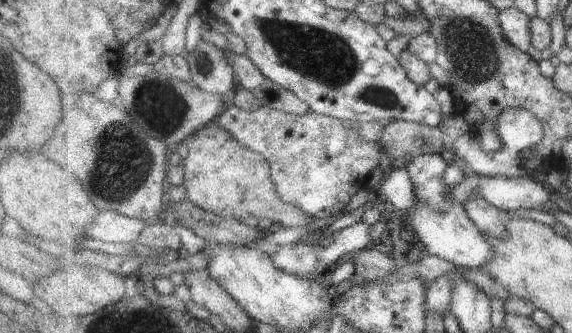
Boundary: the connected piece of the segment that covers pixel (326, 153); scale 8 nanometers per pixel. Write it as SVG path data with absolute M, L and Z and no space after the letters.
M228 103L222 110L220 117L216 116L216 124L225 128L246 148L259 152L270 163L272 172L272 182L276 186L276 192L280 200L290 204L312 215L316 220L328 221L332 214L342 212L350 204L352 197L356 196L358 190L365 186L365 180L374 167L379 166L380 153L383 149L378 142L364 140L360 134L352 127L350 120L340 120L330 116L318 114L310 110L308 114L290 114L274 110L268 105L254 108L252 111L238 108L238 106Z

